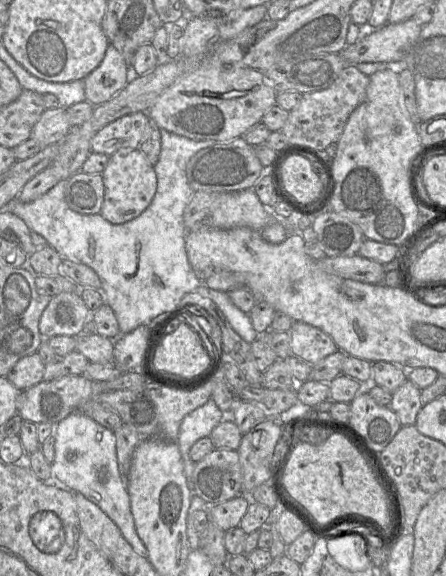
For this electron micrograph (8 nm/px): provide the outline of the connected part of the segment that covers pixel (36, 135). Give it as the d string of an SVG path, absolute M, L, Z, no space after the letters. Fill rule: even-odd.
M57 107L45 109L31 132L31 139L41 145L41 148L57 144L71 130L66 109Z

